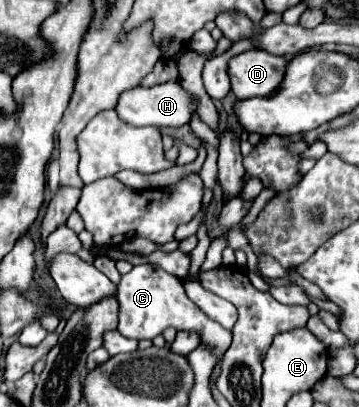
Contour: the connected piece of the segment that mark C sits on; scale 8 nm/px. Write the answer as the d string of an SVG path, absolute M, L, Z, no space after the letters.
M149 265L133 267L127 273L127 279L123 275L121 289L117 289L117 301L119 301L119 327L117 331L127 339L155 339L161 335L165 327L175 327L177 331L195 331L201 337L201 345L209 347L211 353L221 359L221 355L231 345L231 331L223 329L219 323L211 321L197 305L191 303L191 299L185 295L181 287L181 279L177 277L149 277Z

